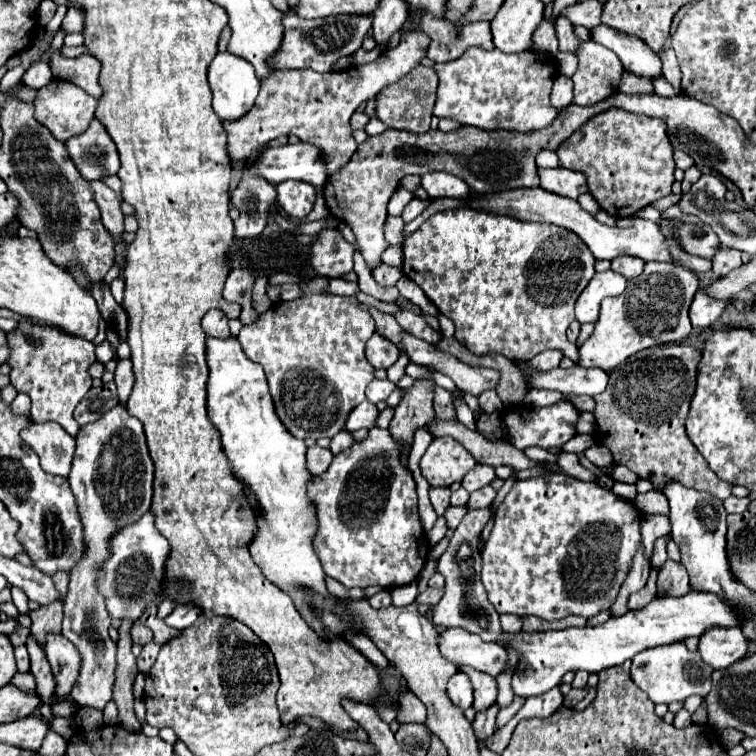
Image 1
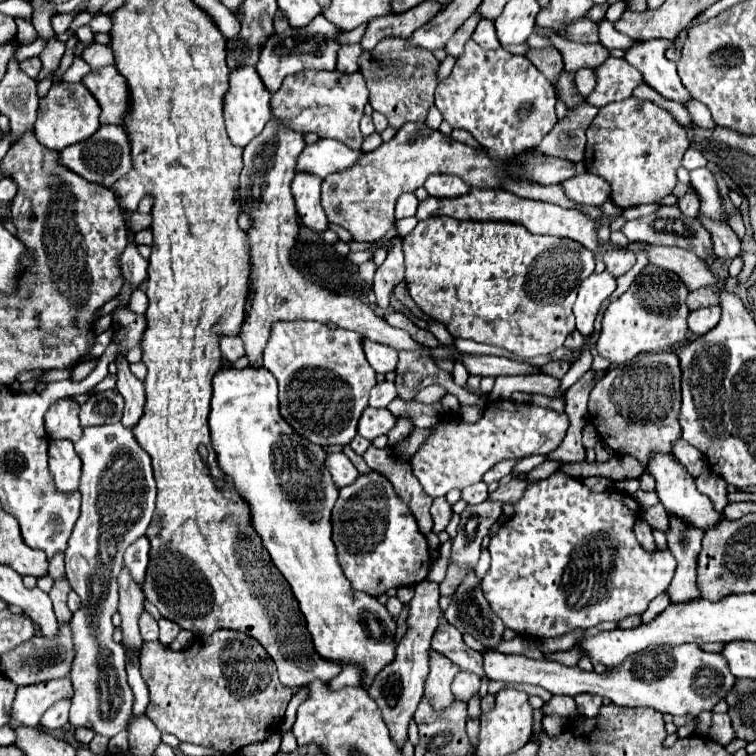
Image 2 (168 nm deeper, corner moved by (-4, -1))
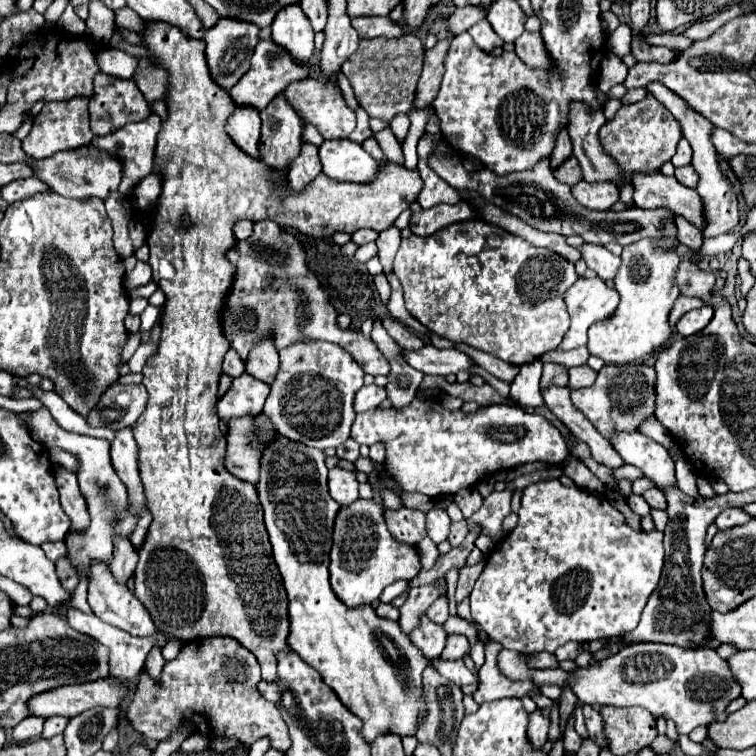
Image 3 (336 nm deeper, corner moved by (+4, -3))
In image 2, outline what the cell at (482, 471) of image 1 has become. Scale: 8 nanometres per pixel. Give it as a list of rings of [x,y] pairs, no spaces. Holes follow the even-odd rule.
[[[481,480],[477,484],[471,484],[463,490],[463,500],[467,504],[481,504],[487,500],[487,484]]]

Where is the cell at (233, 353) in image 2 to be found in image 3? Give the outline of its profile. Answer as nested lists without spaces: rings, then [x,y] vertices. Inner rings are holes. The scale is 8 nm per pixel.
[[[229,350],[225,354],[225,360],[223,360],[223,374],[229,374],[231,378],[237,378],[245,372],[245,364],[243,360],[237,356],[235,350]]]

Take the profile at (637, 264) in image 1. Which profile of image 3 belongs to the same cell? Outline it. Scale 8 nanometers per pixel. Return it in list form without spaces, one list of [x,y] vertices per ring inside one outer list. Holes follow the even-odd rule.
[[[581,244],[581,260],[585,260],[587,268],[595,270],[599,278],[611,280],[617,274],[617,268],[621,264],[619,256],[613,256],[605,246],[595,246],[595,244]]]

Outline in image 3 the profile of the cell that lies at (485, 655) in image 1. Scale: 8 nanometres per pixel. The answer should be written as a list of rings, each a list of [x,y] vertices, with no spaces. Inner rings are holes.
[[[633,644],[601,660],[601,664],[579,668],[573,674],[565,674],[561,668],[531,670],[521,654],[503,648],[499,652],[499,670],[513,680],[531,678],[537,684],[563,686],[563,682],[569,680],[581,704],[609,704],[617,708],[641,706],[649,710],[653,718],[671,718],[677,724],[679,734],[689,734],[697,726],[711,724],[725,712],[729,702],[741,696],[741,686],[737,686],[727,660],[713,648],[683,650],[681,646],[671,644]]]

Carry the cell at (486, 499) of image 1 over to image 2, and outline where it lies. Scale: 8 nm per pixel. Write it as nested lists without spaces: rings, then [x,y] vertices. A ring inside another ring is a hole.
[[[513,478],[513,480],[509,482],[509,486],[499,486],[497,490],[489,492],[489,498],[487,498],[487,500],[493,500],[493,502],[511,502],[511,504],[515,504],[515,502],[521,498],[523,490],[525,490],[525,482],[519,482],[519,480]]]

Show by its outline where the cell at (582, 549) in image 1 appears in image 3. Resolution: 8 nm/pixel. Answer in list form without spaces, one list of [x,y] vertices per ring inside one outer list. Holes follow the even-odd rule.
[[[547,480],[547,482],[537,482],[531,484],[523,490],[521,496],[521,508],[519,508],[519,522],[513,532],[505,536],[501,544],[493,548],[489,554],[489,560],[485,564],[483,574],[475,582],[475,588],[471,592],[471,616],[473,620],[507,650],[515,650],[519,654],[535,654],[535,652],[555,652],[559,646],[567,642],[591,642],[591,640],[601,640],[601,638],[617,638],[619,634],[627,634],[635,630],[639,616],[649,600],[649,594],[657,588],[659,576],[663,570],[663,532],[659,530],[633,530],[627,526],[623,514],[609,504],[607,498],[601,494],[589,494],[577,486],[563,486],[559,480]]]

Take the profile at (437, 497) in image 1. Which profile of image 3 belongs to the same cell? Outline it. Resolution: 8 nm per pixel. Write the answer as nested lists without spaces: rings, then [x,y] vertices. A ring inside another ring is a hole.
[[[433,506],[427,512],[427,536],[435,544],[447,540],[447,536],[449,536],[449,524],[451,524],[451,520],[449,520],[447,512],[441,506]]]

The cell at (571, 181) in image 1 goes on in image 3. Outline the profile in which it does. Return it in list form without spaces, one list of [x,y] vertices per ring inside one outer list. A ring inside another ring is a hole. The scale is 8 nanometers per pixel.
[[[577,182],[573,186],[573,196],[591,210],[611,210],[619,202],[619,186],[613,182]]]

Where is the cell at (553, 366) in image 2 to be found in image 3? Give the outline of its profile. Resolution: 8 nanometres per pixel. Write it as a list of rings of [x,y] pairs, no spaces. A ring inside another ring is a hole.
[[[457,344],[457,348],[459,348],[461,352],[465,352],[469,358],[473,358],[481,368],[485,368],[485,370],[491,372],[493,376],[501,378],[503,382],[513,382],[513,378],[519,373],[519,366],[503,362],[503,360],[499,360],[499,358],[487,354],[487,352],[479,352],[479,350],[469,348],[469,346],[465,346],[465,344]]]

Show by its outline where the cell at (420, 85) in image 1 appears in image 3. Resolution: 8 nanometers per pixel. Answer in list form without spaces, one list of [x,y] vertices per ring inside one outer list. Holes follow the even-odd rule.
[[[403,34],[401,38],[371,38],[361,40],[355,54],[351,54],[341,72],[349,78],[355,98],[371,118],[391,120],[395,114],[411,112],[413,94],[423,66],[423,44],[415,34]]]

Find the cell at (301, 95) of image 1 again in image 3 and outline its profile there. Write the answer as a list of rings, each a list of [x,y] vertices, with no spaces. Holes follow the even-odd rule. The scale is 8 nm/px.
[[[303,78],[299,82],[293,82],[285,88],[283,92],[291,106],[297,110],[297,114],[307,122],[319,128],[319,132],[323,134],[323,138],[345,138],[353,132],[355,128],[355,112],[351,108],[347,108],[343,94],[339,90],[339,86],[331,84],[331,82],[319,82],[313,78]]]

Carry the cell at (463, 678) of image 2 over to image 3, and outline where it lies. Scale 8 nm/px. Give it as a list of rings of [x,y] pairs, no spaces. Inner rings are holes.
[[[433,658],[433,668],[445,676],[447,680],[455,682],[457,686],[465,686],[465,684],[471,684],[475,682],[475,676],[467,670],[465,662],[463,660],[443,660],[443,658]]]

